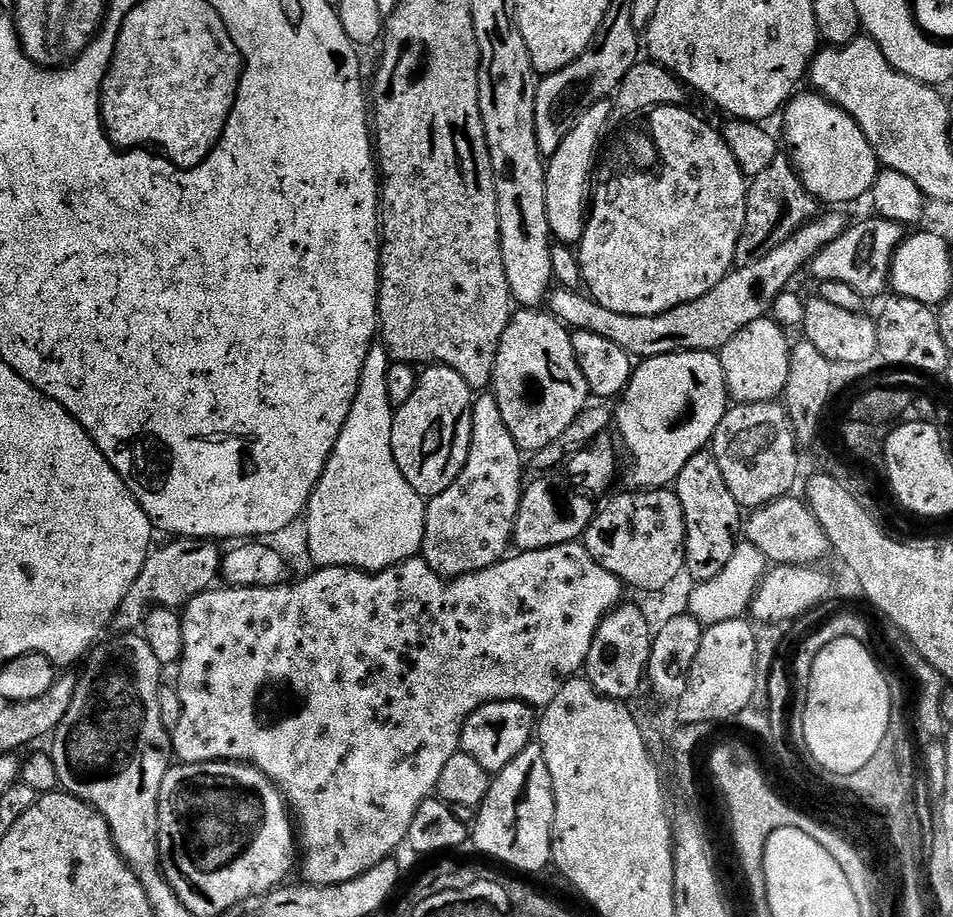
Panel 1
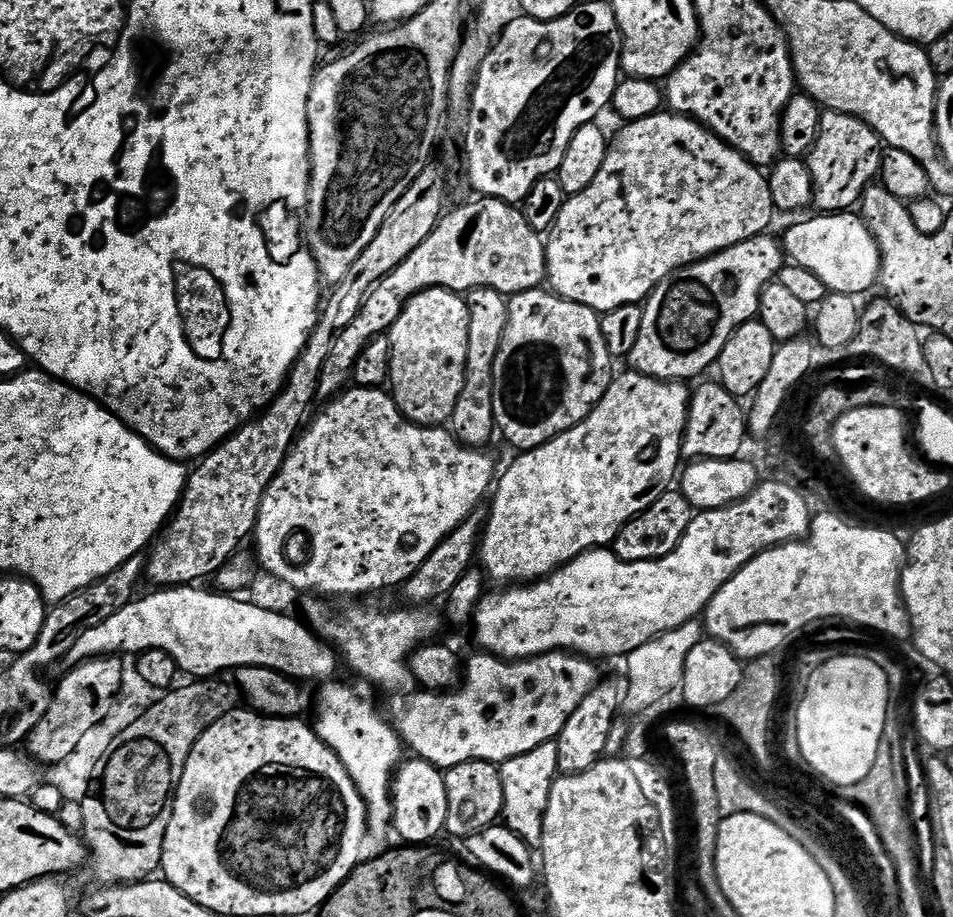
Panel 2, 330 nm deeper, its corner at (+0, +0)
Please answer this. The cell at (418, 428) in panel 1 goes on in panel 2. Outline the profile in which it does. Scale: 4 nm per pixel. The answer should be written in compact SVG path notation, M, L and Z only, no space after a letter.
M431 288L419 292L409 298L402 314L398 314L398 322L394 322L386 335L390 342L390 395L400 407L400 412L411 424L421 424L423 428L447 425L454 414L454 406L458 406L466 374L466 354L470 338L470 310L467 299L449 288Z

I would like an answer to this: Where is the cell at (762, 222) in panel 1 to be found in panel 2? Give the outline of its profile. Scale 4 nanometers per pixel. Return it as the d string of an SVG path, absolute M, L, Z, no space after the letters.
M823 111L818 139L806 157L812 180L813 207L822 214L851 211L879 175L883 153L882 141L868 123L853 115Z

